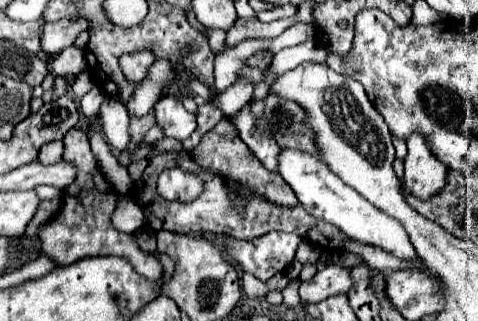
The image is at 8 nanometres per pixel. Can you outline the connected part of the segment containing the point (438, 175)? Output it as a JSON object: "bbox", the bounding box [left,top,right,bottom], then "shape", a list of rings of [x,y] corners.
{"bbox":[403,133,447,201],"shape":[[[413,133],[407,139],[407,157],[405,157],[405,175],[403,187],[409,195],[415,195],[421,201],[431,199],[441,193],[447,185],[447,169],[433,157],[431,149],[425,143],[425,137]]]}

